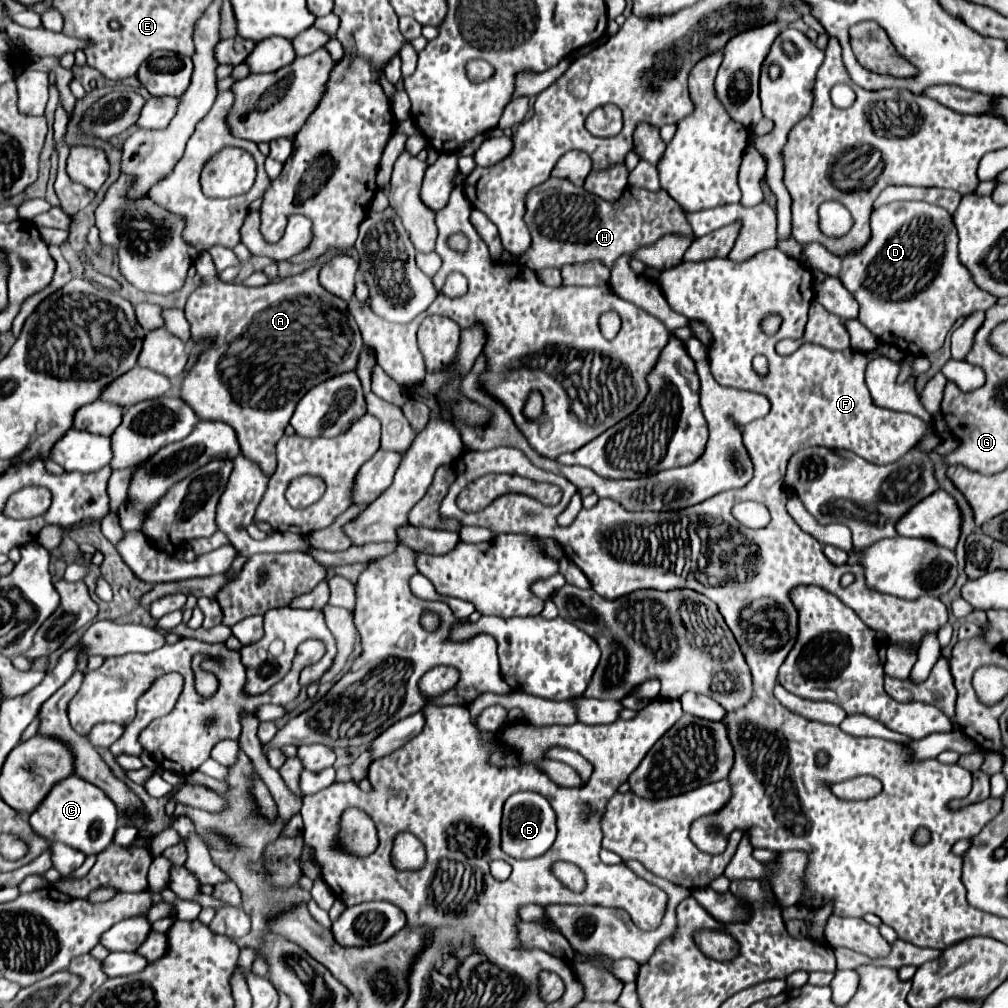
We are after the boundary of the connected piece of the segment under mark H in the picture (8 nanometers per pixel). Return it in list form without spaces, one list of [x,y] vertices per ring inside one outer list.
[[[549,178],[545,184],[529,192],[525,222],[529,224],[533,244],[529,252],[521,256],[521,264],[533,270],[563,268],[567,264],[585,264],[595,260],[613,268],[619,256],[633,254],[643,246],[653,246],[667,234],[693,236],[685,212],[665,190],[651,192],[627,186],[621,200],[607,202],[565,178]]]

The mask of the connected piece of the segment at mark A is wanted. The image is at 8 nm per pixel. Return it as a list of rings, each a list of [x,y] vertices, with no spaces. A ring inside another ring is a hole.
[[[207,252],[195,260],[197,274],[203,276],[203,284],[189,296],[185,306],[185,316],[191,324],[191,340],[213,338],[213,348],[201,356],[197,368],[183,376],[181,398],[203,418],[221,420],[237,432],[241,452],[251,460],[257,460],[261,468],[271,476],[275,460],[275,444],[283,436],[297,402],[317,384],[357,370],[357,358],[361,354],[363,342],[361,332],[345,302],[319,284],[321,264],[307,268],[297,276],[289,276],[267,286],[247,288],[225,284],[217,278],[215,264]]]

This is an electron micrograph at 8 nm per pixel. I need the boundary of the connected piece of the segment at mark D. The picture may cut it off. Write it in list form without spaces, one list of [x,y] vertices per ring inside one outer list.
[[[891,202],[875,208],[871,242],[855,256],[837,258],[813,242],[805,246],[805,258],[813,270],[839,276],[859,302],[859,322],[865,328],[913,356],[939,350],[957,318],[997,304],[997,296],[981,290],[959,260],[953,216],[929,202]]]

